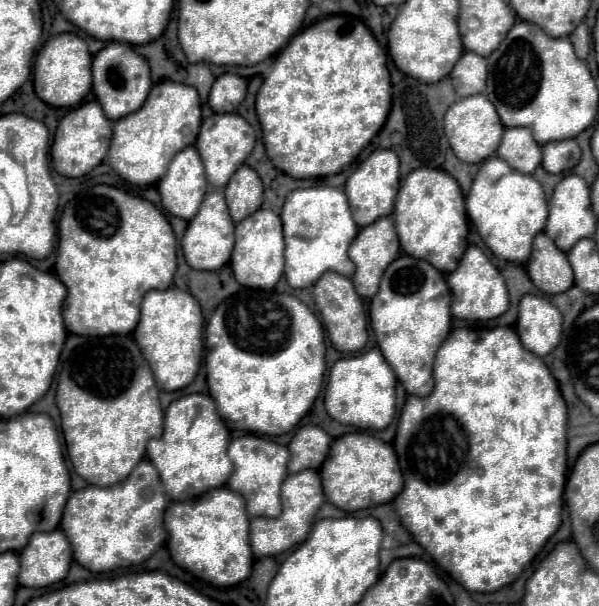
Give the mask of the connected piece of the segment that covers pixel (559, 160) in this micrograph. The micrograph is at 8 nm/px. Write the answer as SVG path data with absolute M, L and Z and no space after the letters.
M559 140L543 144L543 168L551 174L561 174L571 170L579 162L581 150L575 140Z

